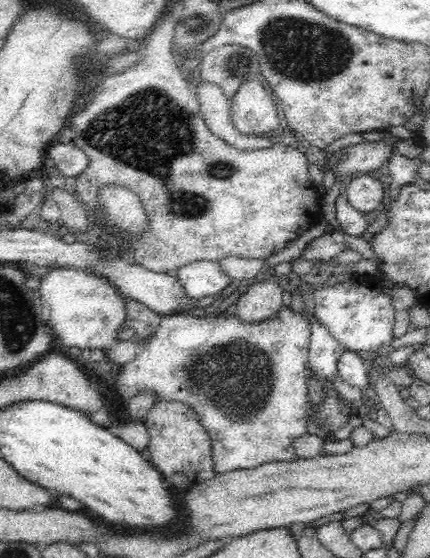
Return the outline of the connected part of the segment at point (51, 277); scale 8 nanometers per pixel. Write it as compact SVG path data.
M57 266L51 268L51 271L37 282L50 331L61 345L77 349L102 349L104 357L119 369L135 359L141 350L138 343L128 343L119 337L119 333L124 329L128 301L109 282L109 278L95 274L93 270Z

